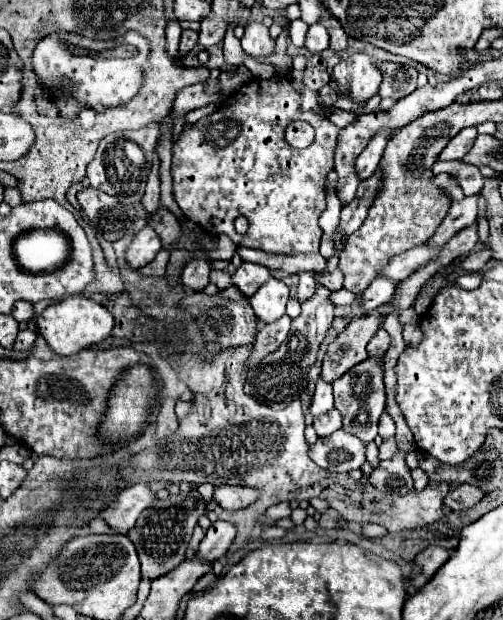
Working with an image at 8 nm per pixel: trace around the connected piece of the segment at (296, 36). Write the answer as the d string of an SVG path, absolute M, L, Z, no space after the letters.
M301 19L291 21L291 25L289 25L289 37L291 37L291 43L293 43L295 47L303 47L305 33L307 33L307 25L305 25Z

